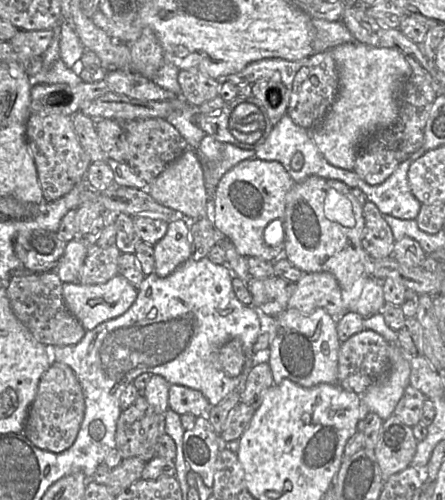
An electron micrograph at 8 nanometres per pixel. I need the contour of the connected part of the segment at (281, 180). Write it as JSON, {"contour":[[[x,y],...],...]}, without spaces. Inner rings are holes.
{"contour":[[[257,158],[246,159],[229,171],[219,181],[215,191],[214,226],[227,237],[243,257],[257,257],[274,262],[283,256],[284,243],[267,245],[264,232],[268,225],[285,216],[285,197],[294,181],[278,161]]]}

